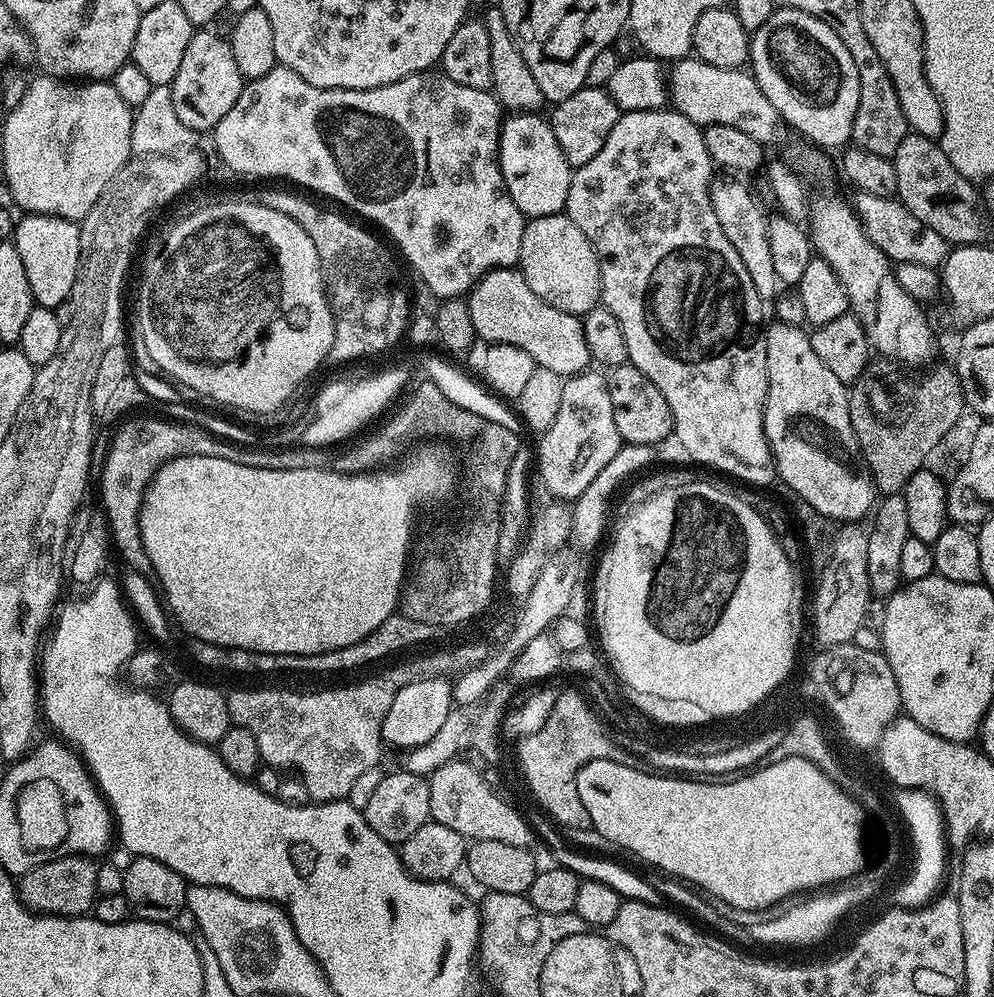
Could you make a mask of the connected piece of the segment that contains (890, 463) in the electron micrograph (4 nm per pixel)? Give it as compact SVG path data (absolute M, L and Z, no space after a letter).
M876 358L851 385L850 426L854 426L877 493L903 493L906 482L929 463L928 455L966 413L962 382L955 367L939 364L929 367L925 376L915 376L915 371L905 370L891 358Z

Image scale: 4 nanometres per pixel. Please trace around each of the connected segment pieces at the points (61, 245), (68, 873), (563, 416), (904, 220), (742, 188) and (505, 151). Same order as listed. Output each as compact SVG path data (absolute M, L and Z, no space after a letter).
M24 214L19 217L18 230L12 233L11 241L18 250L22 267L28 271L28 282L35 303L40 306L57 306L63 300L65 303L76 277L77 225L61 216Z
M55 856L45 864L34 866L18 880L20 901L30 911L46 916L82 916L91 913L93 904L98 899L96 887L100 884L100 872L96 869L97 861L91 856Z
M585 370L565 379L561 409L553 426L541 435L541 442L536 446L536 471L542 474L552 495L567 502L581 496L623 444L614 424L607 377L592 371Z
M856 192L853 197L850 203L856 209L856 216L860 220L860 225L864 227L866 238L870 238L870 242L878 246L878 250L882 250L882 254L886 254L889 260L896 264L918 262L922 266L935 269L943 265L950 251L948 241L942 238L942 234L930 230L930 226L926 226L926 222L921 222L915 214L910 214L910 210L906 210L899 198L877 198L875 194L861 192Z
M713 179L711 201L714 202L714 214L722 226L722 234L726 234L730 246L738 250L738 258L742 258L742 266L746 266L746 274L750 274L754 290L758 290L761 300L775 301L782 291L782 285L774 271L766 212L760 209L759 202L752 197L752 192L746 185L735 184L732 180Z
M521 113L512 114L500 125L500 169L506 182L506 190L510 198L514 198L514 206L526 218L533 216L558 216L566 209L566 198L570 190L573 168L566 162L566 154L562 154L562 146L558 146L558 138L554 138L554 130L543 115Z

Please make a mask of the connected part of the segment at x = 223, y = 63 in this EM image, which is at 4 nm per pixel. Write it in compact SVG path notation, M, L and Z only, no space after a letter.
M212 30L193 31L190 46L186 46L186 55L174 74L172 89L174 111L183 125L188 126L194 134L211 133L230 111L230 106L238 102L246 83L244 75L234 63L234 50L227 39L224 40Z

